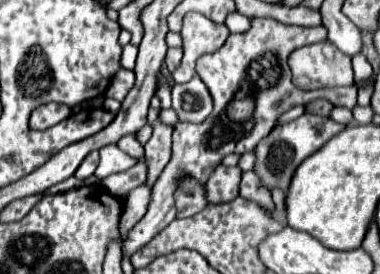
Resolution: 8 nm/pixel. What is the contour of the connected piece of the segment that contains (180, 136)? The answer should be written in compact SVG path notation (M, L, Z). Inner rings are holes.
M254 18L252 28L244 34L230 34L226 44L212 52L206 54L198 60L198 76L204 80L208 86L212 98L214 98L214 110L212 114L200 122L200 124L188 124L180 122L174 126L172 134L172 158L166 164L166 170L160 174L158 182L152 186L152 198L148 212L144 218L128 232L126 240L122 242L122 258L130 258L134 252L138 252L150 238L154 238L162 228L166 228L174 218L176 218L176 206L174 206L174 188L182 176L194 176L200 182L206 182L214 168L222 162L224 156L238 152L250 152L266 134L274 128L276 120L280 114L290 110L292 106L302 106L308 104L316 98L326 98L334 106L344 106L344 108L354 108L356 98L348 98L346 88L326 88L326 90L298 90L292 84L290 78L290 68L288 68L288 56L296 48L316 44L326 40L326 28L324 26L312 26L312 28L302 28L302 26L292 26L292 24L282 24L272 18ZM256 80L254 88L254 110L250 120L240 122L240 118L232 118L228 114L228 106L232 104L234 96L244 88L246 82Z

